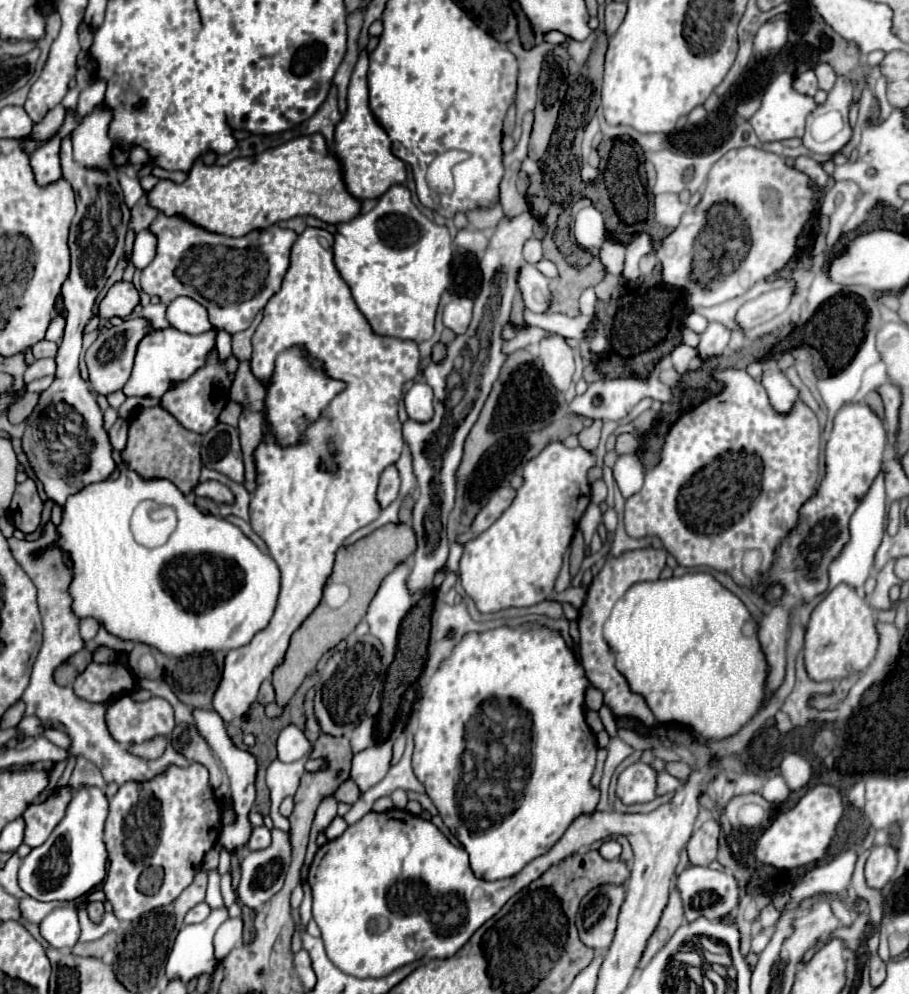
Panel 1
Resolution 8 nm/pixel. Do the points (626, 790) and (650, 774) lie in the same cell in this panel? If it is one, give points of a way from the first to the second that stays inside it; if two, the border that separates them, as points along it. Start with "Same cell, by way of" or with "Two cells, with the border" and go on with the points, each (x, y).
Same cell, by way of (628, 794), (648, 785)

